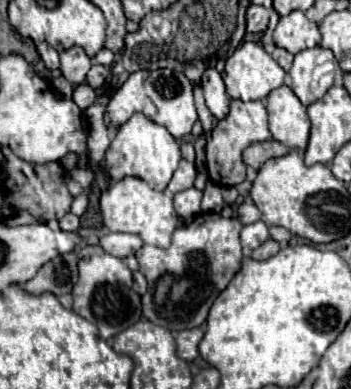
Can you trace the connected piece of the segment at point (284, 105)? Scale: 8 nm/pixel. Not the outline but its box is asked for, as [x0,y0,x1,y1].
[268,86,310,152]

